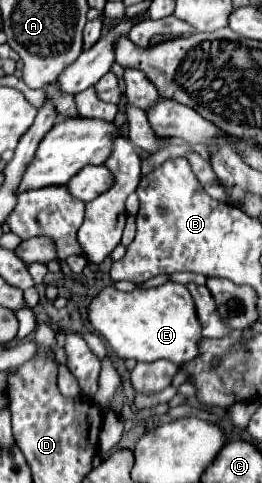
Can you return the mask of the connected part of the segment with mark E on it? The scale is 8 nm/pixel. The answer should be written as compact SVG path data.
M168 281L156 289L136 289L132 293L106 287L92 301L88 317L94 329L122 359L146 363L168 359L176 365L184 365L200 355L202 325L196 315L194 299L184 285Z

